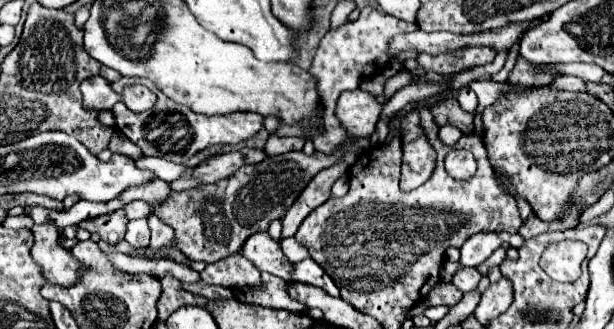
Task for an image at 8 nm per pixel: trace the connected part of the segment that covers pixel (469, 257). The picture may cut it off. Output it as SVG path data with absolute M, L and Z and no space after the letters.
M507 232L477 233L471 236L461 248L461 264L463 266L479 266L483 264L501 244L508 242L513 247L520 248L526 240L519 234Z

